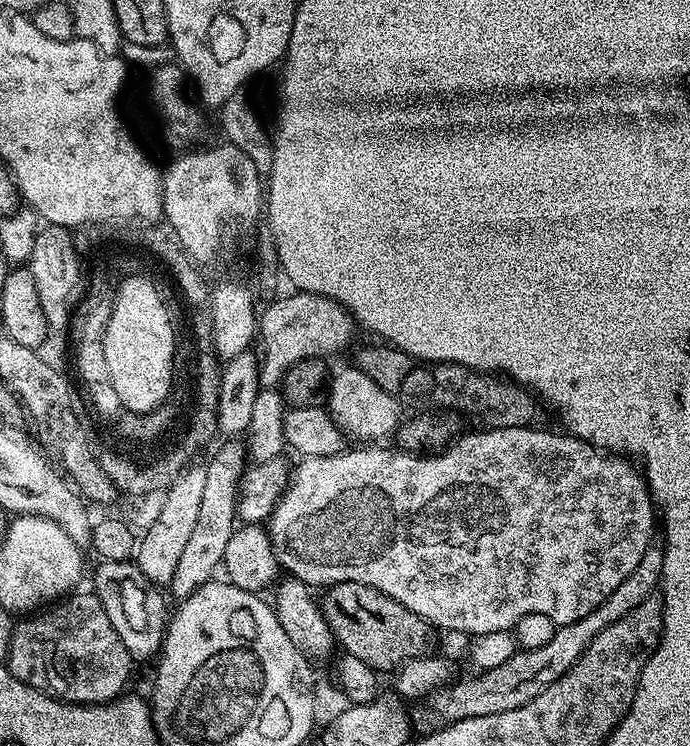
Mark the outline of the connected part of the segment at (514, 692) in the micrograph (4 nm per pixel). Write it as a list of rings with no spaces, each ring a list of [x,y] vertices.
[[[653,542],[648,545],[646,554],[642,554],[642,562],[638,562],[638,566],[634,566],[634,574],[630,574],[630,578],[626,578],[626,582],[622,582],[622,586],[618,586],[618,590],[614,590],[614,594],[610,594],[610,598],[606,598],[606,602],[602,602],[602,606],[592,610],[586,618],[582,618],[578,622],[559,625],[554,638],[550,638],[550,642],[546,642],[546,646],[517,650],[502,666],[481,671],[476,674],[480,676],[474,677],[473,680],[464,680],[458,684],[454,682],[447,688],[437,688],[427,697],[427,704],[429,703],[431,710],[440,716],[439,723],[441,725],[453,724],[466,718],[502,714],[506,710],[518,710],[518,706],[526,706],[526,702],[538,698],[538,694],[542,694],[548,688],[551,688],[554,682],[558,682],[562,677],[567,676],[570,668],[578,662],[578,658],[582,658],[583,652],[594,642],[594,638],[597,638],[598,634],[602,634],[602,630],[606,630],[606,626],[618,622],[620,618],[626,618],[626,614],[630,614],[630,610],[642,606],[642,602],[653,599],[661,587],[663,575],[664,549],[659,543]]]

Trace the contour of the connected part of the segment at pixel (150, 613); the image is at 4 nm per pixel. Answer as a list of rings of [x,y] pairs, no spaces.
[[[108,561],[97,563],[96,573],[92,576],[94,595],[100,599],[106,610],[106,618],[118,630],[118,638],[122,638],[122,646],[132,656],[133,661],[155,661],[164,646],[164,633],[170,619],[170,608],[164,605],[157,589],[144,579],[144,575],[135,563],[124,561]]]

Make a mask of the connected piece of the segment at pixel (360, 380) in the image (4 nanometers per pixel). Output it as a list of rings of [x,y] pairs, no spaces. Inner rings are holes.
[[[348,366],[337,376],[335,373],[331,377],[326,411],[345,437],[352,439],[353,436],[354,439],[360,440],[356,442],[387,441],[384,439],[401,427],[400,408],[402,409],[401,401],[395,396],[386,394],[386,390],[378,386],[378,382],[366,378],[366,374],[362,374],[362,370],[358,370],[355,366]]]

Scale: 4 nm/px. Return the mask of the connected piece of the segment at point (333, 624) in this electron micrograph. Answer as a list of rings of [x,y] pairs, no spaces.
[[[358,582],[333,584],[322,596],[324,617],[330,626],[335,643],[354,658],[362,658],[377,673],[391,673],[412,657],[423,657],[428,644],[430,625],[418,614],[406,610],[394,598],[382,594],[374,586]]]

